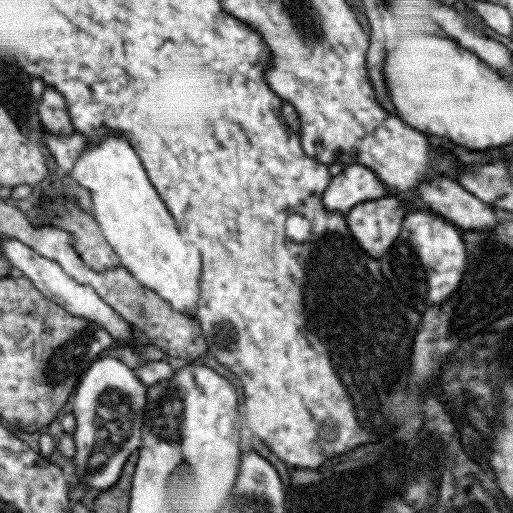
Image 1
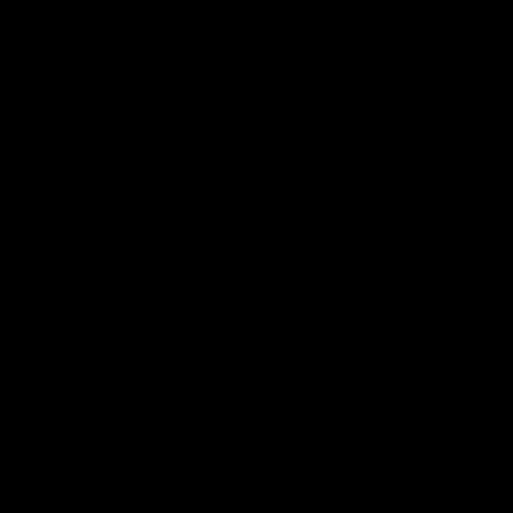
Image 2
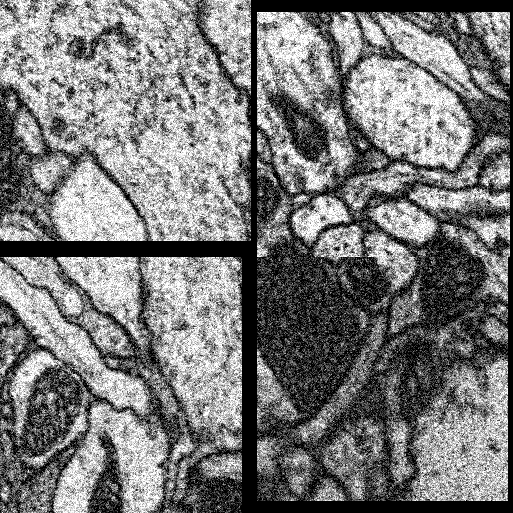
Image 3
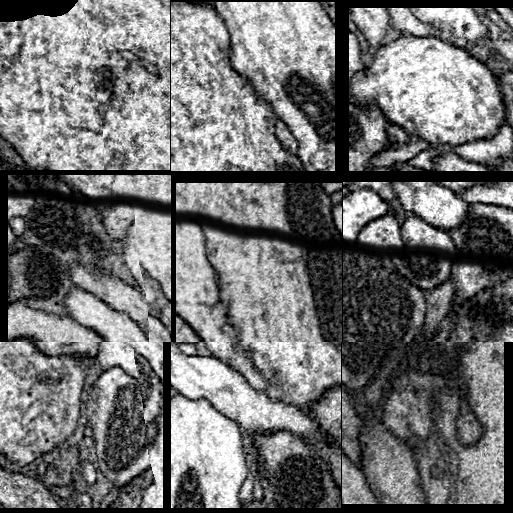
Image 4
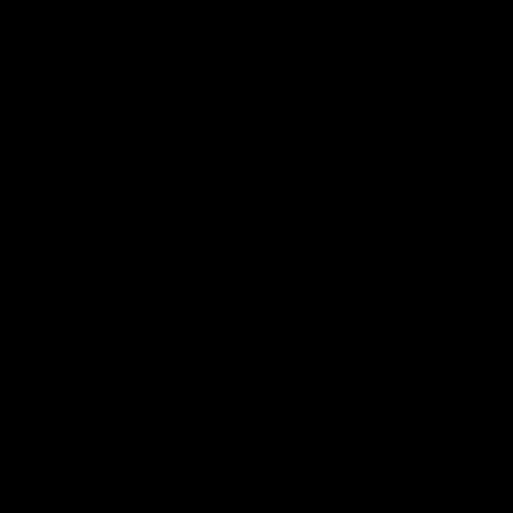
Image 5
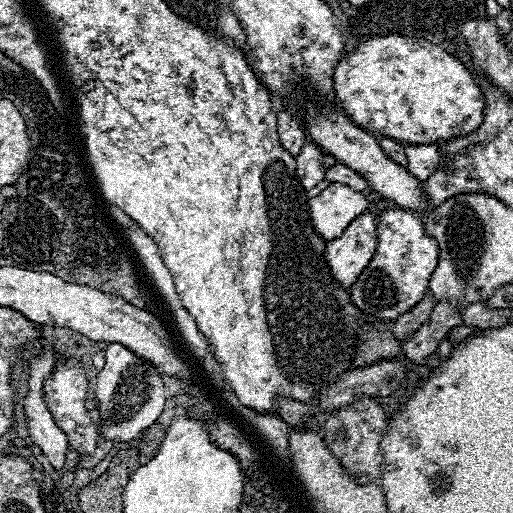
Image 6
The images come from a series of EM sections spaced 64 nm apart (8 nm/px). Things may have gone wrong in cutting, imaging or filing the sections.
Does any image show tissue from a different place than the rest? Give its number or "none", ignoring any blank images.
none

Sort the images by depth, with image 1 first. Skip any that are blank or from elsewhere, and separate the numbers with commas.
1, 3, 4, 6

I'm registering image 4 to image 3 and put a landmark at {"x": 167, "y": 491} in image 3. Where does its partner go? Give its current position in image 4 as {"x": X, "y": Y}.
{"x": 249, "y": 474}

